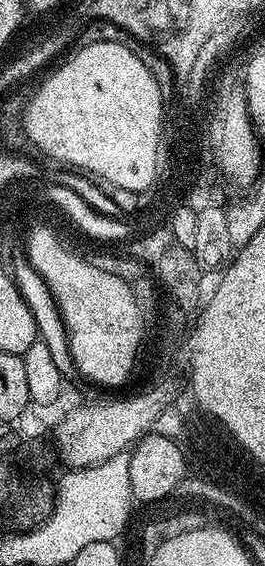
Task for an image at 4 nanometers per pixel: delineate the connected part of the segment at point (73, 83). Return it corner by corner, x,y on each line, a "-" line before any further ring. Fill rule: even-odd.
104,41
79,47
52,77
44,79
43,86
39,85
30,95
23,112
23,123
30,144
36,145
52,162
101,175
117,187
127,188
139,195
154,184
158,172
157,157
153,153
153,135
161,138
161,91
153,75
146,69
142,56
135,54
135,51
129,45

